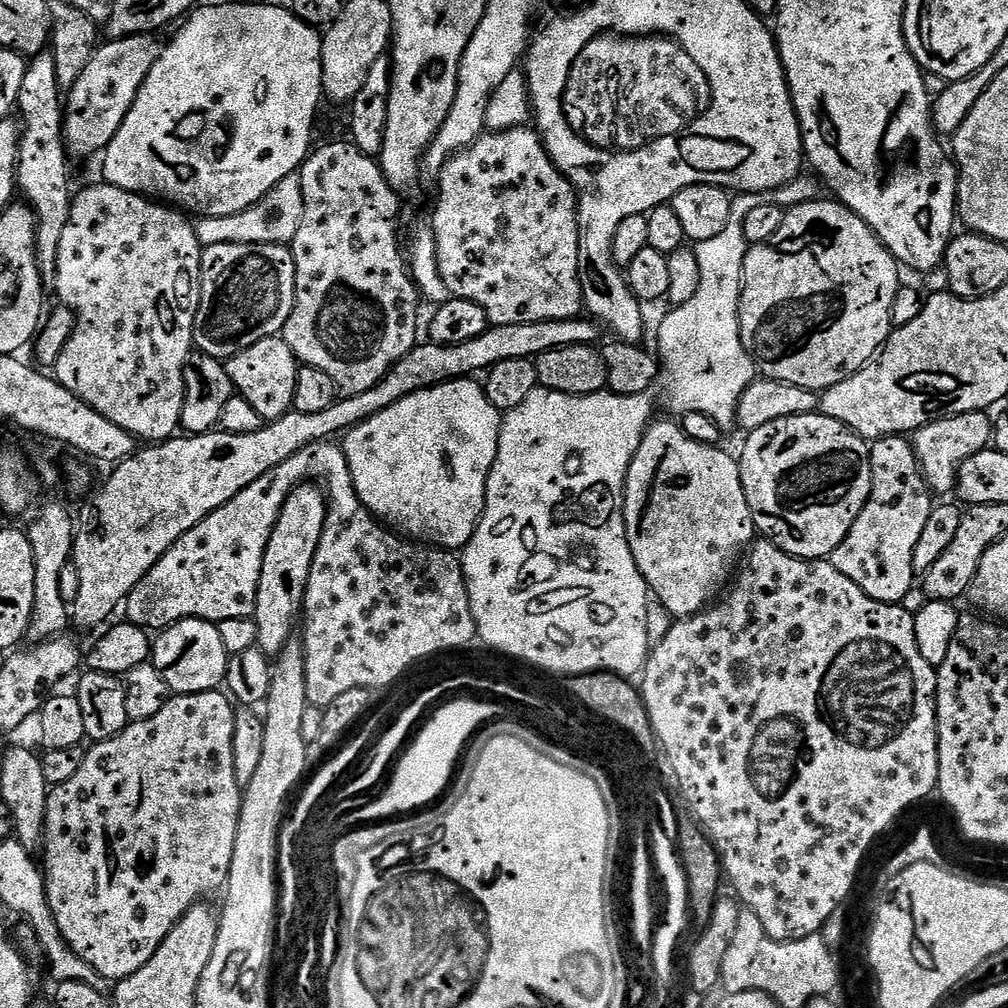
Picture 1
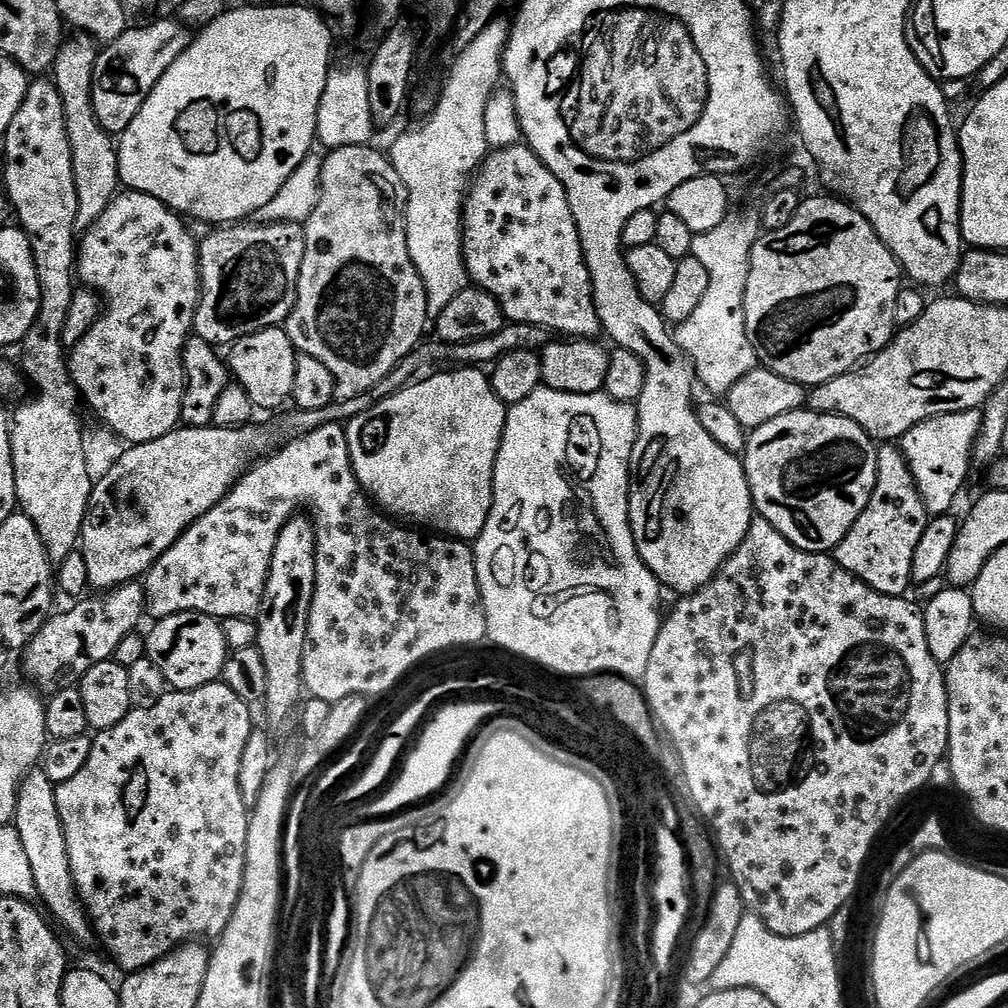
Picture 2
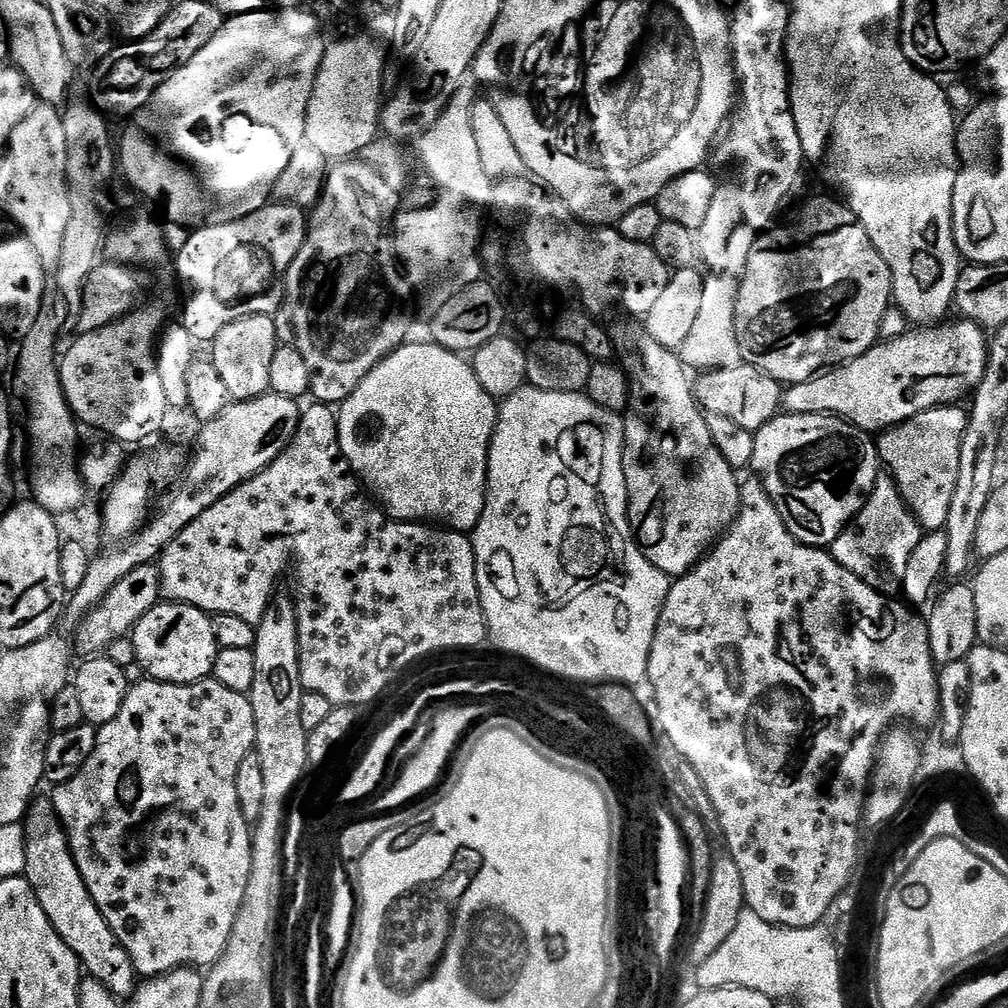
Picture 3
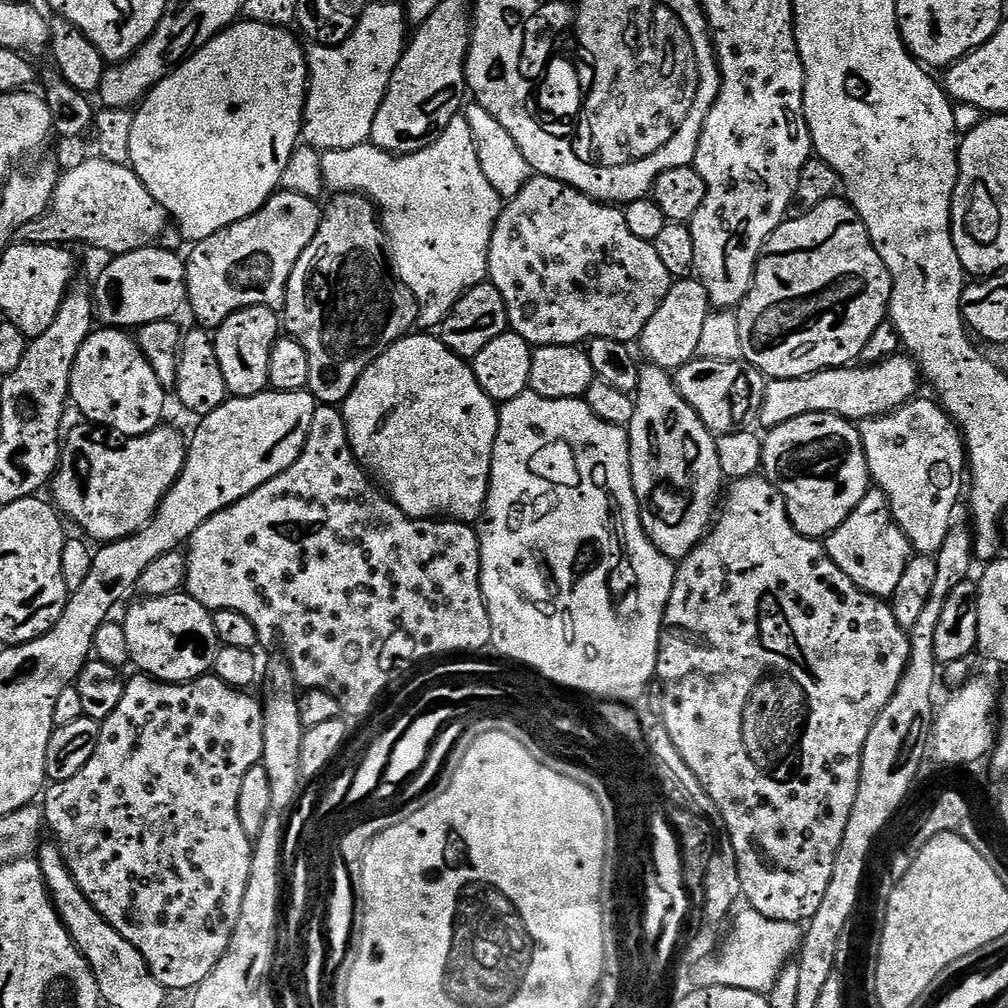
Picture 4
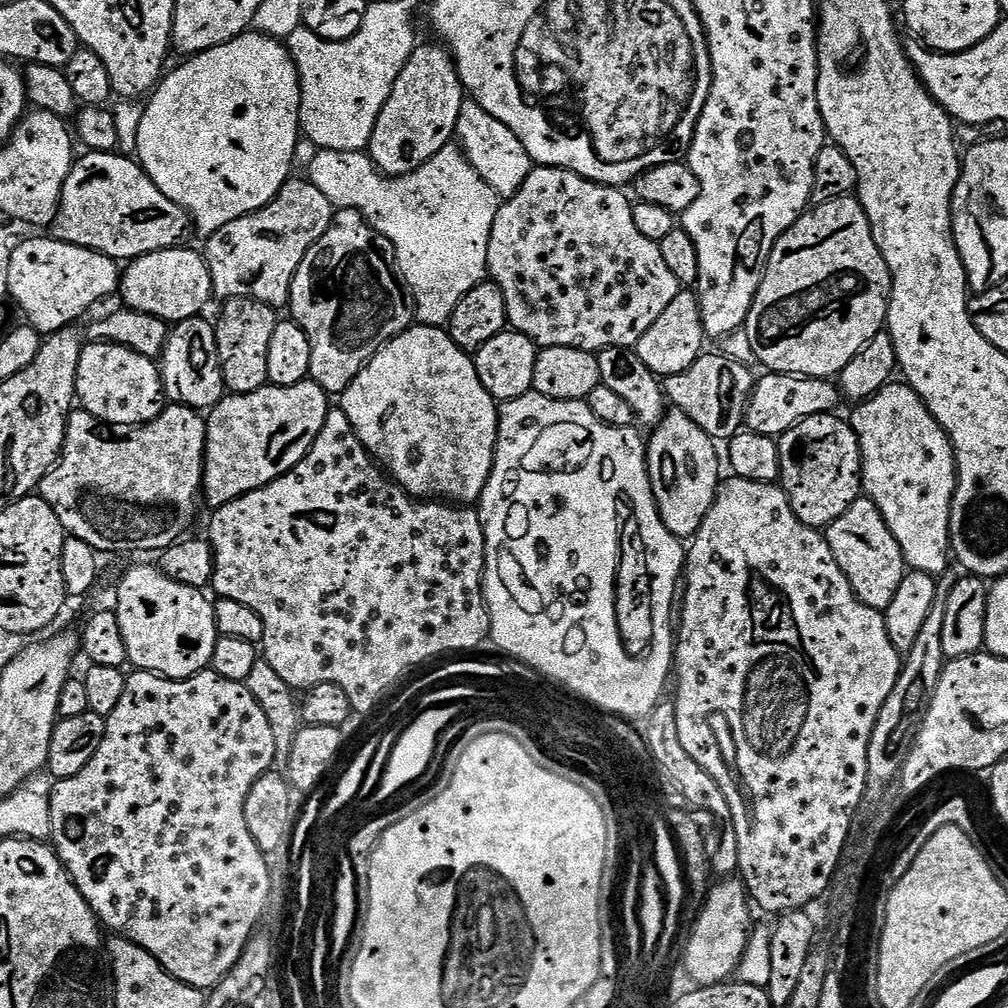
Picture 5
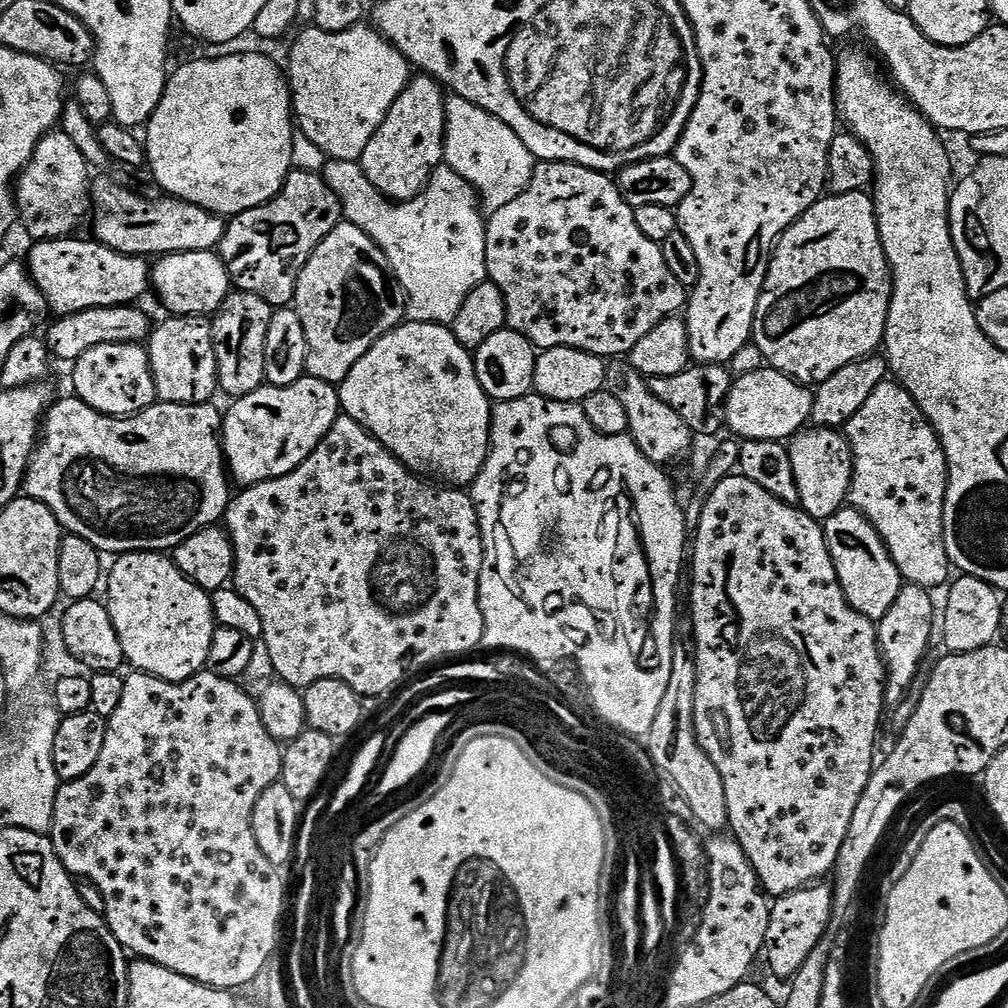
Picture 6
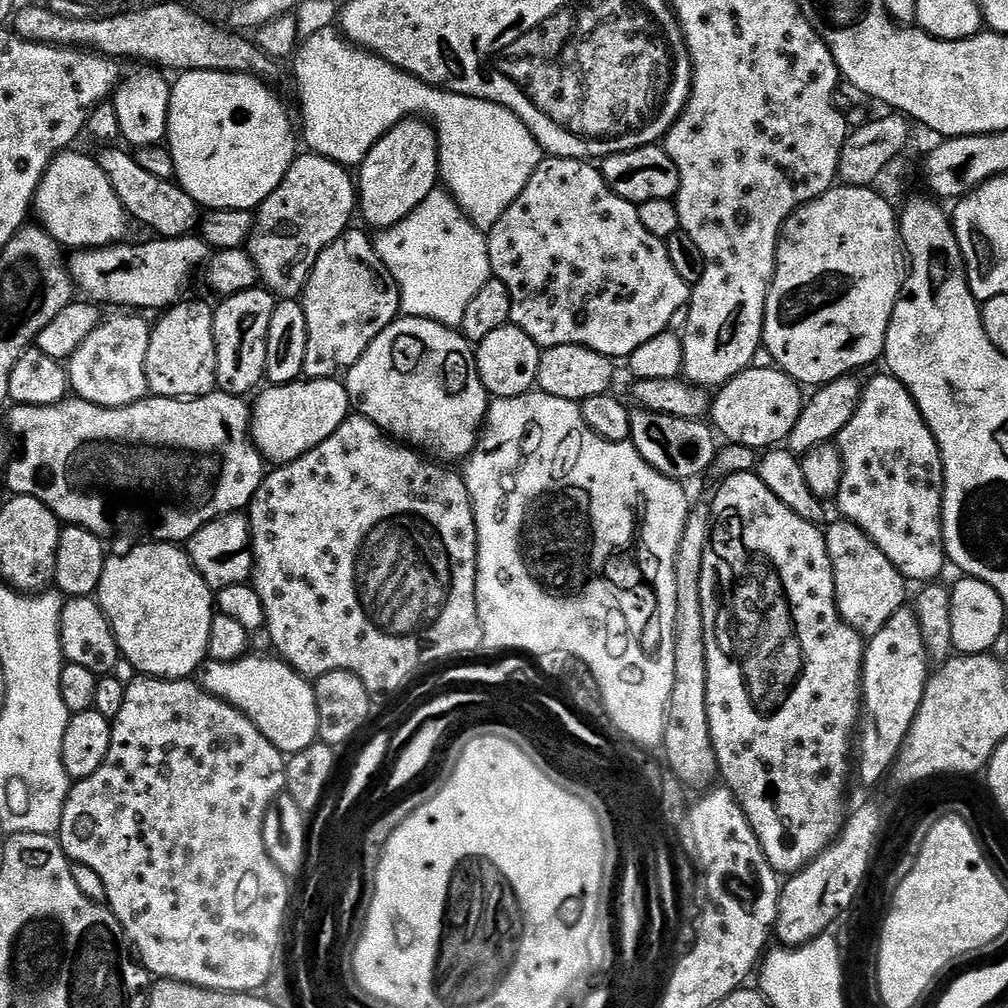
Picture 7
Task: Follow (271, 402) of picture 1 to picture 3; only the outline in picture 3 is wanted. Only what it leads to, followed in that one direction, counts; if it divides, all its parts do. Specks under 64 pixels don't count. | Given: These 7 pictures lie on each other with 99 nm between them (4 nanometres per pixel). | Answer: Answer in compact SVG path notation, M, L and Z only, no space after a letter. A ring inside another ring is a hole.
M251 316L242 318L222 330L215 340L211 341L210 359L218 370L222 382L226 382L226 390L233 401L257 400L270 392L270 366L278 347L276 321L271 316Z

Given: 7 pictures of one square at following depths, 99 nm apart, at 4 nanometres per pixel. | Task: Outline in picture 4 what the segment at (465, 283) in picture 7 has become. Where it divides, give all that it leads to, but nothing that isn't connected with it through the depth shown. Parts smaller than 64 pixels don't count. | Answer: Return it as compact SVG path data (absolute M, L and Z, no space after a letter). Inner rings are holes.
M467 115L455 116L435 142L409 156L395 155L369 142L350 146L350 150L321 151L320 158L324 186L329 193L358 192L376 205L390 245L391 263L416 299L417 325L424 330L439 329L457 302L474 286L488 280L490 242L505 206L498 190L490 186L490 178L482 174Z

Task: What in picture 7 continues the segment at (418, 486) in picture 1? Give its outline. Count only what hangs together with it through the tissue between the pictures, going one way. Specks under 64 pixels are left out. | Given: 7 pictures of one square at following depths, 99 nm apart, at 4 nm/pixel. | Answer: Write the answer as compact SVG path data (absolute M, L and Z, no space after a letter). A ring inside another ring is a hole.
M421 316L398 318L386 330L382 330L382 334L378 334L378 338L374 338L374 342L370 342L370 346L364 351L362 358L358 358L356 365L348 369L346 373L346 387L348 389L349 405L359 415L365 416L370 422L374 422L374 426L378 426L382 431L388 433L393 440L413 450L419 450L421 453L427 454L429 457L435 458L440 462L452 462L448 460L460 459L460 461L463 461L471 456L472 451L476 449L477 440L480 439L490 403L489 394L484 389L484 384L480 380L480 375L476 369L476 353L473 345L469 344L459 331L447 328L445 324L439 324Z

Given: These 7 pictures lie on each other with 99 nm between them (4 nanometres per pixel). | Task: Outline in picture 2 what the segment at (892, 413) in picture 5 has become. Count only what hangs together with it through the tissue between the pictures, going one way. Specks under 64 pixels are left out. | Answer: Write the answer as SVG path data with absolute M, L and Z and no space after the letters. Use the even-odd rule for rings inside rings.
M971 408L965 412L930 418L900 437L898 447L914 474L922 502L932 516L943 516L953 511L952 503L968 480L968 468L973 467L972 447L981 424L981 409Z

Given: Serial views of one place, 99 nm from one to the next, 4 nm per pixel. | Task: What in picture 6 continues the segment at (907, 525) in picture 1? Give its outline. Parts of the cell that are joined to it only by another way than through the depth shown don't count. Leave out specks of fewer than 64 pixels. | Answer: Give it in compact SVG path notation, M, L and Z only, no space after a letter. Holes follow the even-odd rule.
M851 506L839 508L829 520L823 521L822 527L845 598L854 610L858 610L858 614L879 622L886 610L894 606L894 598L898 598L902 581L898 566L894 566L878 530L874 530L871 522Z

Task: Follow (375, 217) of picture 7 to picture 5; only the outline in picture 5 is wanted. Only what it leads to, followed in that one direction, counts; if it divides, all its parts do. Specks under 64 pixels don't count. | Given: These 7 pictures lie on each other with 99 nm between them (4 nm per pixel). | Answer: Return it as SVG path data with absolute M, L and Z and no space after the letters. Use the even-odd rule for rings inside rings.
M421 43L412 51L390 98L386 98L386 106L382 106L382 114L378 114L366 151L386 176L405 176L418 170L455 137L466 93L451 55L440 48Z

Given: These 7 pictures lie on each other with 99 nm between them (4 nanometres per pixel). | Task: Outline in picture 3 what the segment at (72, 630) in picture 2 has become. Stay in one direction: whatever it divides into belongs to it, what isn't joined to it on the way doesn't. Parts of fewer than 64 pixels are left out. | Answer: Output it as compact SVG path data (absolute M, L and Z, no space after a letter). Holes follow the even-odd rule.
M155 563L143 564L135 568L126 578L105 598L97 608L92 609L83 617L80 629L76 632L74 648L81 657L91 658L101 655L115 640L125 639L136 624L150 611L155 604L161 603L160 569Z

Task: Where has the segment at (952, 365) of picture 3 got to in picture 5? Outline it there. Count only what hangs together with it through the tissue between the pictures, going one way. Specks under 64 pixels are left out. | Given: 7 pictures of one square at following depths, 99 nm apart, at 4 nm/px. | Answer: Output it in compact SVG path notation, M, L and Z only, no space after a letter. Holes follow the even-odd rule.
M782 372L764 374L764 377L757 379L752 386L752 396L748 399L748 415L746 417L747 431L754 434L766 434L773 438L779 438L785 432L791 430L795 424L802 422L811 416L826 416L837 411L836 407L842 404L842 397L839 387L827 379L809 380L799 376L786 376Z

